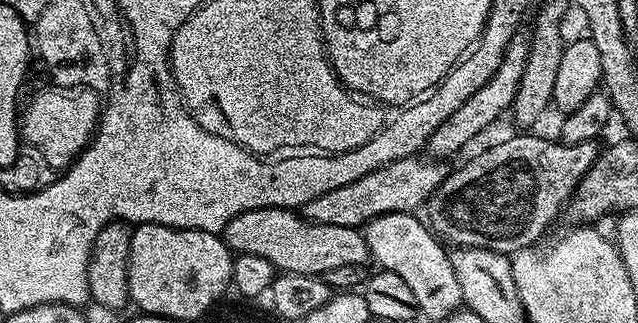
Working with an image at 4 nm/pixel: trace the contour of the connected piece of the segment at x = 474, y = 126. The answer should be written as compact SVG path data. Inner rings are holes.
M526 33L513 36L509 48L505 48L505 56L497 72L489 76L489 84L485 84L485 88L477 88L477 92L473 92L473 96L469 96L469 100L465 100L465 104L461 104L461 108L457 108L457 112L453 112L453 116L449 116L449 120L445 120L445 124L441 124L433 136L429 136L425 150L430 157L436 160L451 159L453 154L461 153L482 130L489 129L503 113L510 111L521 84L521 72L525 72L525 60L529 60L530 47Z

